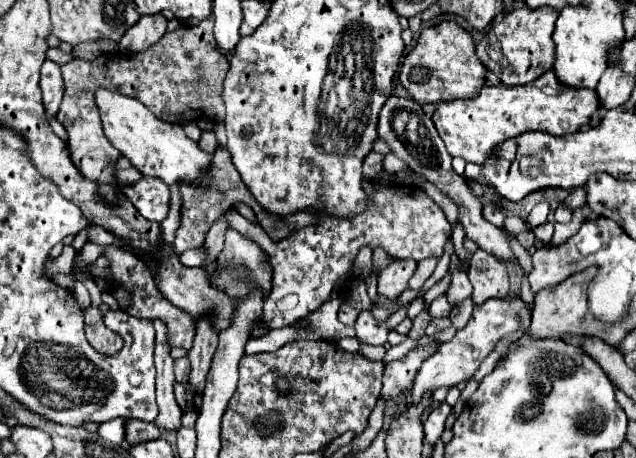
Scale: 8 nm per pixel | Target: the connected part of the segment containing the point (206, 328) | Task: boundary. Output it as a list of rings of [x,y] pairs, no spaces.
[[[200,319],[198,325],[196,325],[194,345],[188,351],[188,359],[190,359],[190,365],[192,365],[188,383],[192,385],[194,393],[198,393],[198,395],[202,395],[204,381],[206,381],[206,375],[208,375],[212,357],[216,353],[216,347],[218,347],[216,329],[206,319]]]

